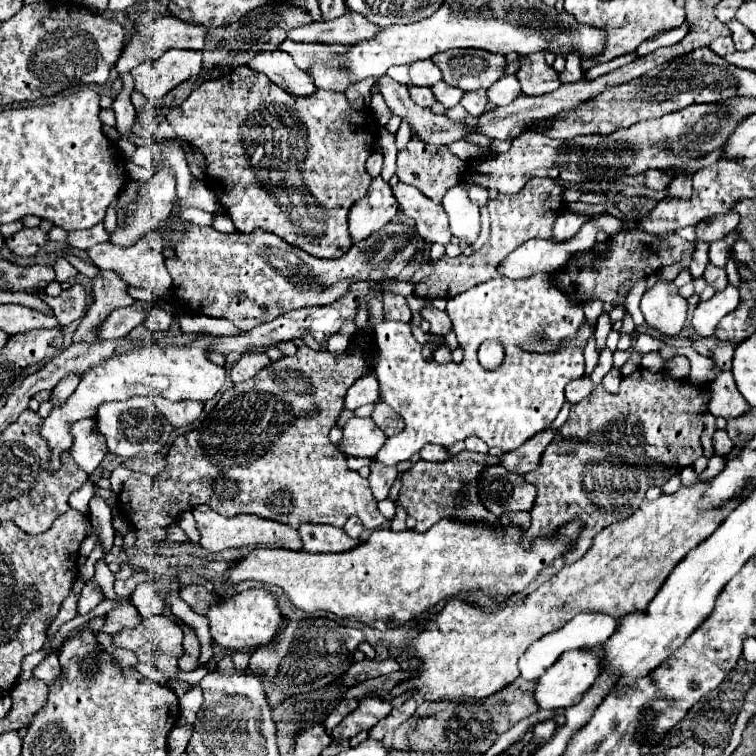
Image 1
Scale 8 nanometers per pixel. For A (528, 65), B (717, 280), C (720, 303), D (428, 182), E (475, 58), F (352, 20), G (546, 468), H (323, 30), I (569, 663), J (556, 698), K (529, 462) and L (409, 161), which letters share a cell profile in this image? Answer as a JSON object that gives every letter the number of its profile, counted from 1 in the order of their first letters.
{"A":1,"B":2,"C":3,"D":4,"E":5,"F":6,"G":7,"H":6,"I":8,"J":8,"K":9,"L":4}

